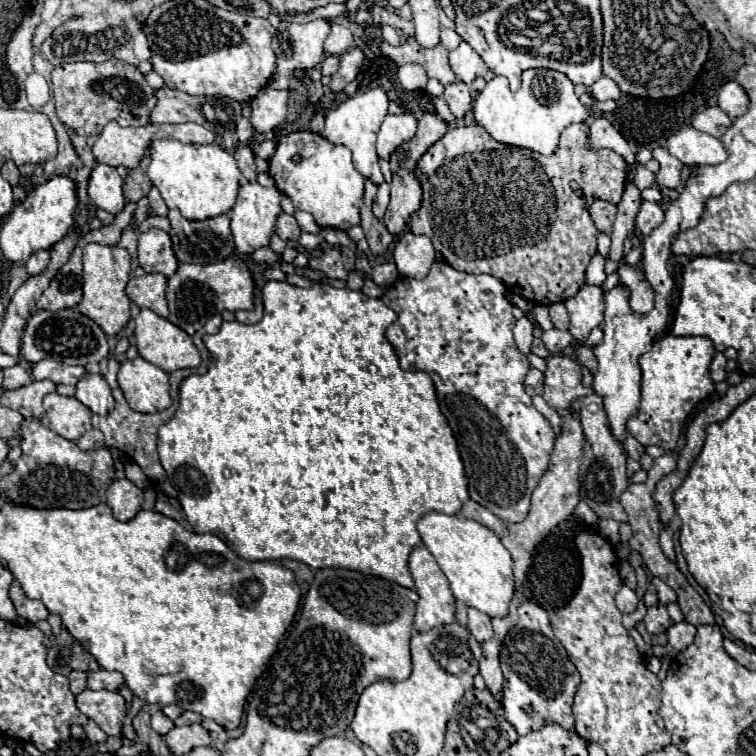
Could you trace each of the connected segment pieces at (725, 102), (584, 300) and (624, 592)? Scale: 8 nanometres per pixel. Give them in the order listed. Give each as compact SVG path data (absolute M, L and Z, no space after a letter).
M728 81L718 91L718 107L724 109L728 115L732 115L732 119L744 115L748 111L748 105L750 105L750 99L736 81Z
M584 285L564 303L570 313L570 333L576 345L582 345L588 333L604 321L604 291L594 285Z
M622 585L622 589L616 593L616 605L622 613L632 613L638 605L638 595L634 589L630 589L628 585Z

